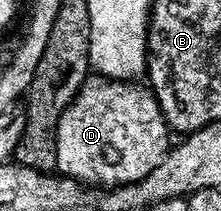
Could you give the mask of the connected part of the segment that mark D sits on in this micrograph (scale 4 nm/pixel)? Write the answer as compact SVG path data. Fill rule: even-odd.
M91 78L79 89L57 122L55 168L62 175L103 184L95 186L126 186L157 170L169 151L167 120L150 87L135 83Z

